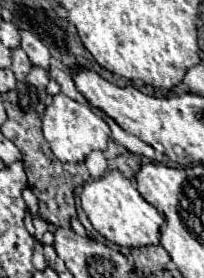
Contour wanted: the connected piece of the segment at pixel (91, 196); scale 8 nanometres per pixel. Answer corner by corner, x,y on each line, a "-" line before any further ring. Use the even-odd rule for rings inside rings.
108,171
98,181
86,183
80,199
92,227
108,241
120,247
146,247
160,243
160,225
164,223
162,215
140,197
134,183
120,171

